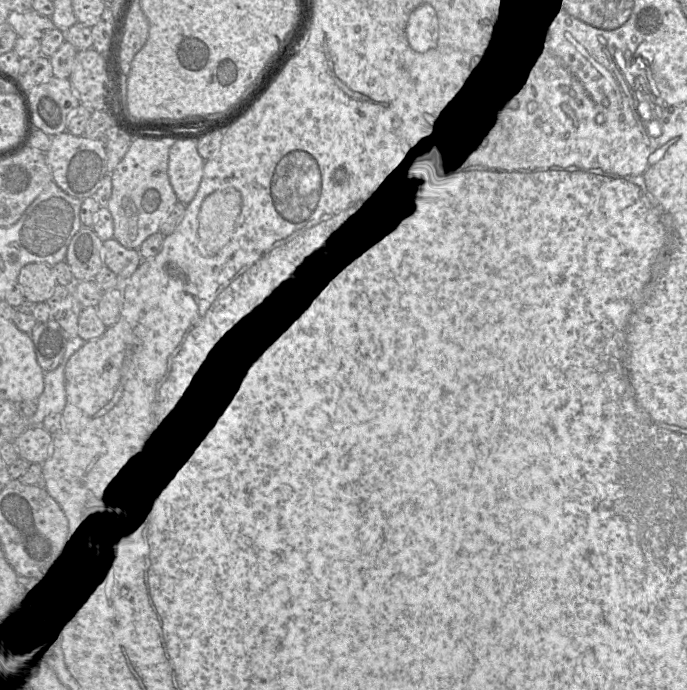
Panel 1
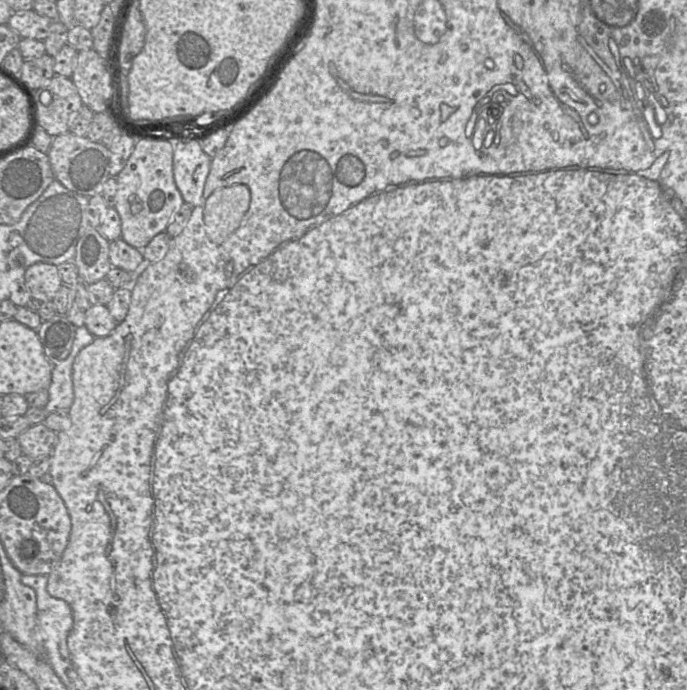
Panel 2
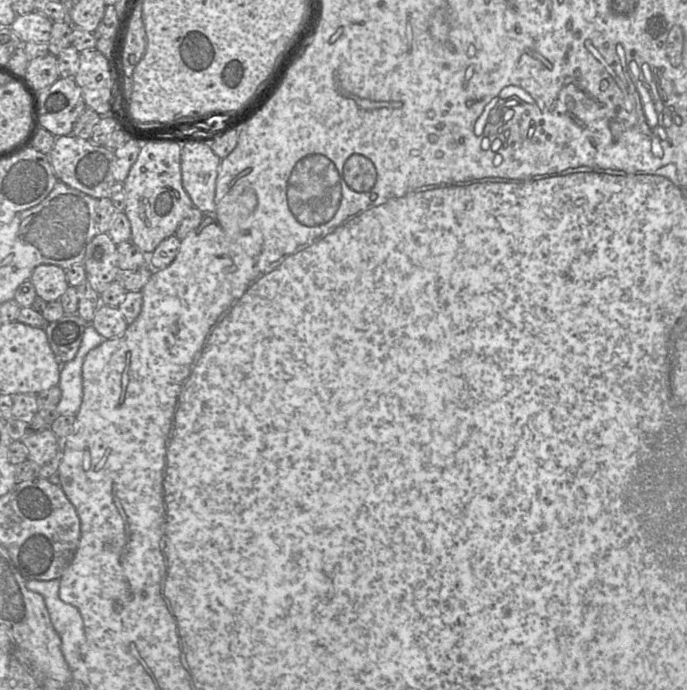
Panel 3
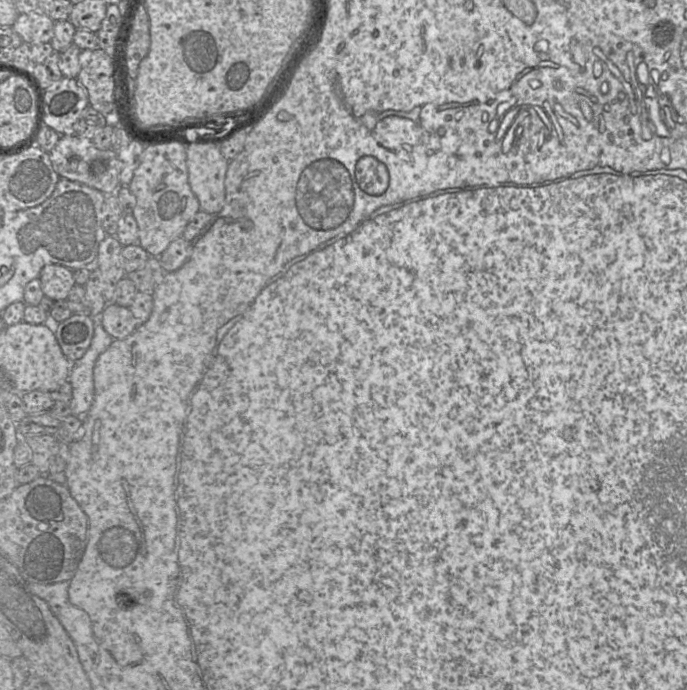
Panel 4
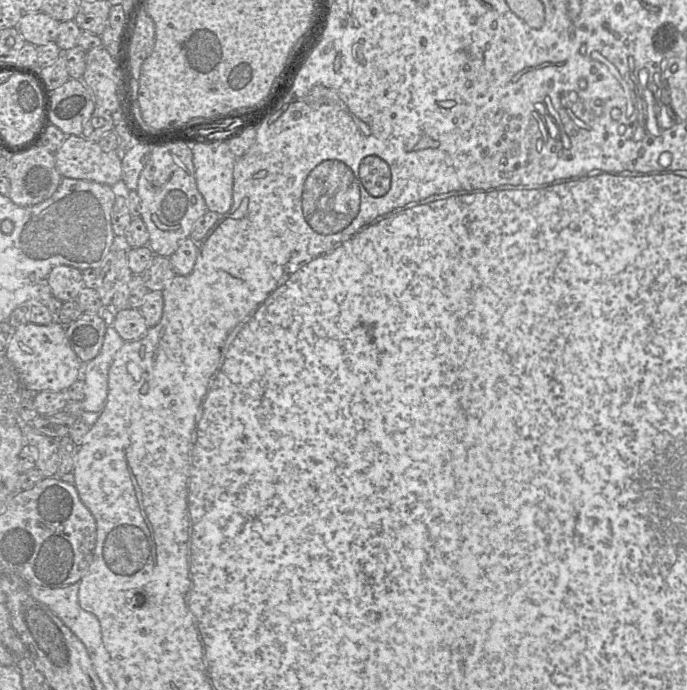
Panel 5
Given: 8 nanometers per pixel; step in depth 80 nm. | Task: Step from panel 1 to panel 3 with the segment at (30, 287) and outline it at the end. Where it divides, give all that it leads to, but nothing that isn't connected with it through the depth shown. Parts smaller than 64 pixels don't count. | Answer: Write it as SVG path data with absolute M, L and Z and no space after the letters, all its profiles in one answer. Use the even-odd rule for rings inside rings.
M38 265L29 280L34 285L37 296L47 303L58 301L69 287L65 270L57 265Z

